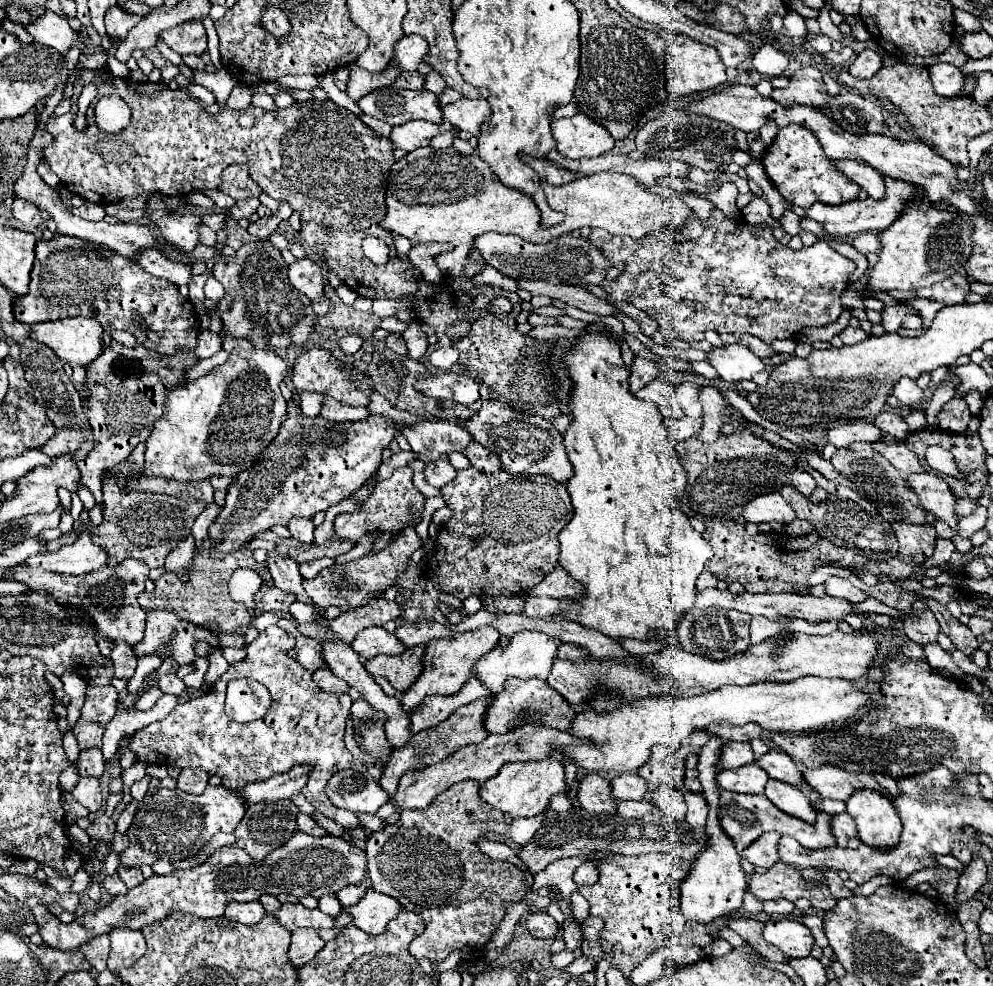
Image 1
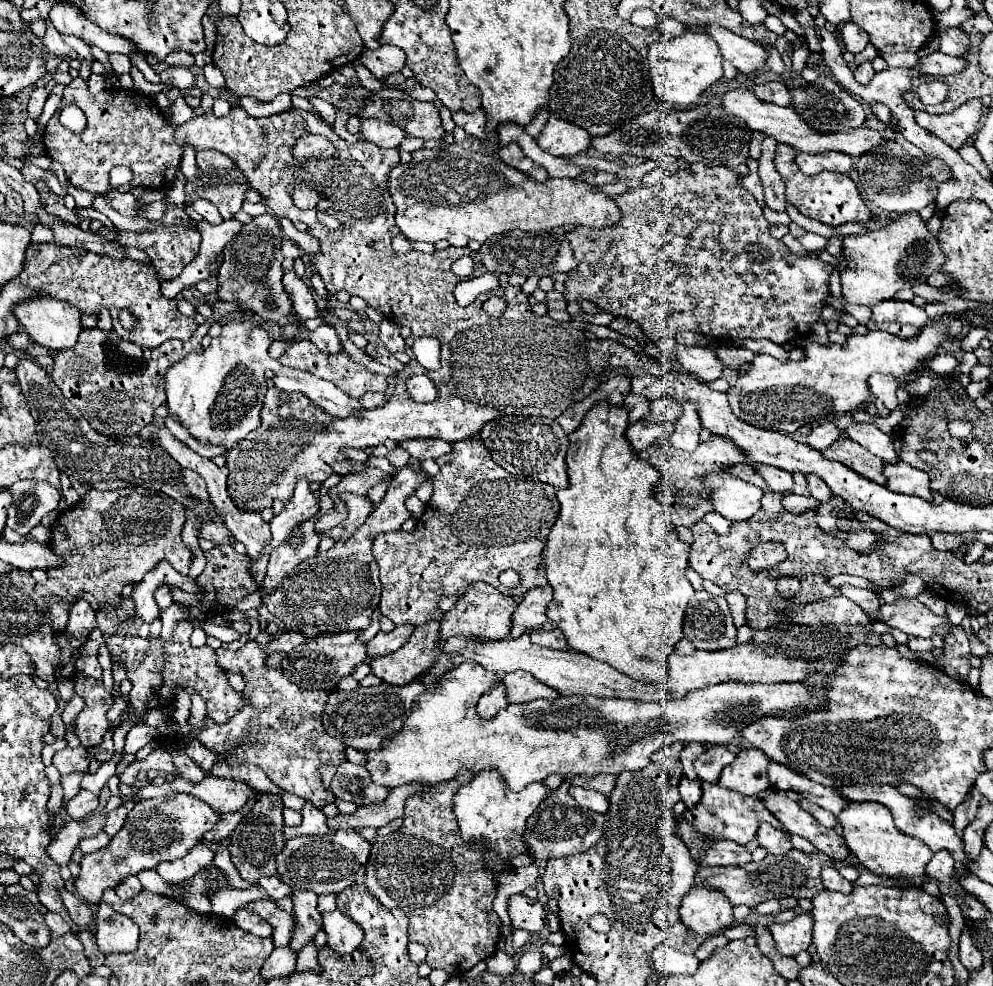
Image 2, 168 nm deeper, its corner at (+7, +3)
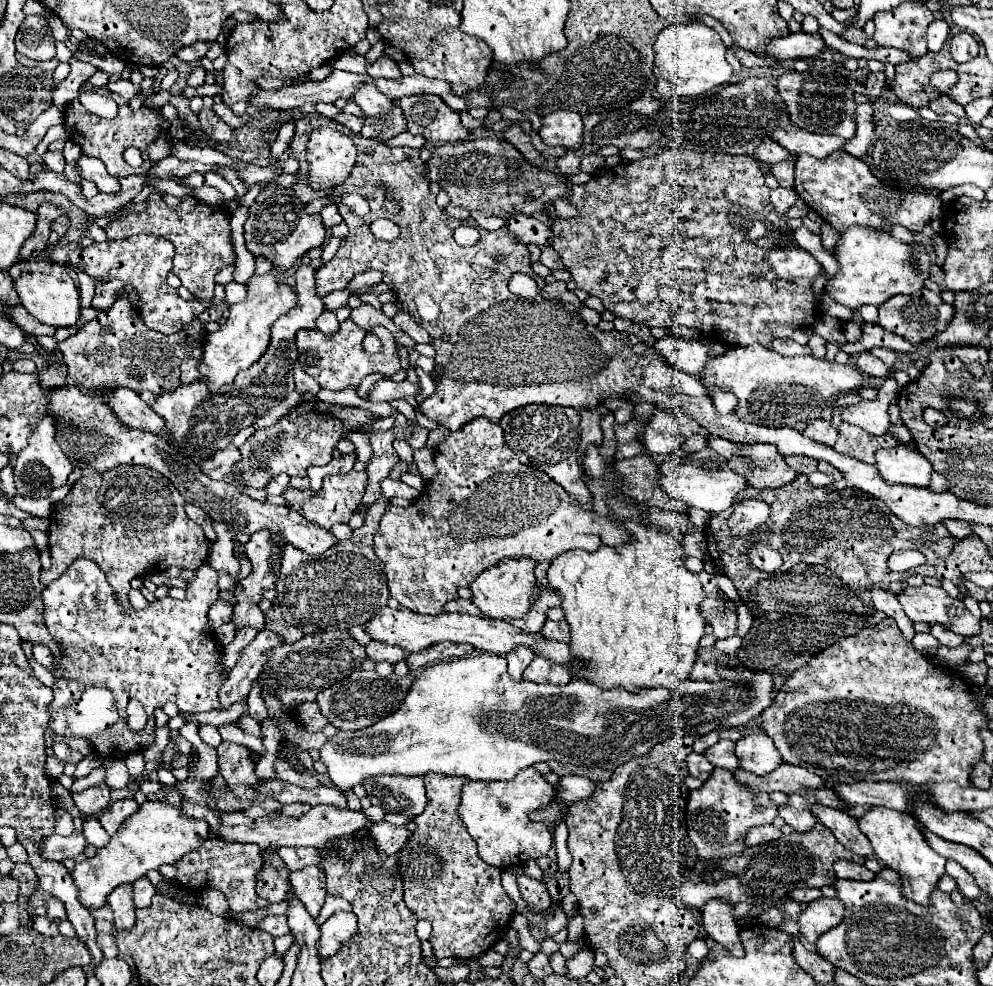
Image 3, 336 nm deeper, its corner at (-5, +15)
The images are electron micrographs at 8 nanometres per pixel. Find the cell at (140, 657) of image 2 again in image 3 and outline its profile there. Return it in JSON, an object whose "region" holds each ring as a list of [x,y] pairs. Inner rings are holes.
{"region":[[[78,558],[72,562],[66,572],[50,582],[42,592],[44,602],[44,622],[60,646],[60,656],[54,658],[54,672],[56,678],[52,692],[54,698],[48,704],[50,722],[48,730],[62,738],[84,738],[92,742],[96,752],[108,760],[124,760],[132,752],[144,752],[155,741],[154,708],[164,706],[166,702],[174,702],[180,712],[208,712],[220,710],[218,704],[218,690],[220,684],[228,678],[220,674],[220,660],[222,652],[218,650],[217,642],[208,628],[208,608],[218,598],[218,574],[206,562],[194,572],[194,578],[188,582],[186,598],[174,600],[170,596],[150,602],[144,610],[130,610],[128,614],[122,612],[122,604],[118,596],[112,592],[112,586],[106,582],[104,572],[94,560]],[[130,698],[138,698],[148,714],[148,724],[144,730],[134,732],[126,730],[126,704]]]}

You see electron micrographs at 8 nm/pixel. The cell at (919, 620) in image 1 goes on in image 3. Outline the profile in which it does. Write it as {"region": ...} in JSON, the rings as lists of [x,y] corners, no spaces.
{"region":[[[932,624],[932,630],[930,634],[944,646],[950,646],[950,648],[956,648],[960,644],[964,644],[964,636],[956,636],[952,630],[948,630],[946,626],[942,624]]]}

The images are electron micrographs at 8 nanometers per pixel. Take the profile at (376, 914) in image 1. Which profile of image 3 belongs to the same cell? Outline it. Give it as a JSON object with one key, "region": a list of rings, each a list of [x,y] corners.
{"region":[[[336,912],[320,926],[320,938],[316,942],[318,956],[328,958],[336,954],[352,934],[356,934],[356,916],[352,916],[352,912]]]}

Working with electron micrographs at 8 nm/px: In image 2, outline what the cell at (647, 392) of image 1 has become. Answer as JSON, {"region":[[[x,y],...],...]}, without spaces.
{"region":[[[630,392],[624,400],[624,406],[628,408],[628,416],[630,416],[630,422],[638,422],[642,420],[644,416],[648,416],[650,412],[650,400],[640,396],[640,394],[634,394]]]}

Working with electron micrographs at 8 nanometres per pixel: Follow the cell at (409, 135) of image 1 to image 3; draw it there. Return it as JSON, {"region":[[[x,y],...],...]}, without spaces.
{"region":[[[364,82],[352,96],[352,102],[356,102],[366,116],[386,114],[392,106],[392,102],[384,94],[380,94],[372,82]]]}

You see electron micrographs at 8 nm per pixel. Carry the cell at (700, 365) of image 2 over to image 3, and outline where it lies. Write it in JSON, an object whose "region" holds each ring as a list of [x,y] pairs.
{"region":[[[664,336],[656,340],[654,350],[658,356],[664,358],[666,364],[678,368],[684,374],[700,374],[704,362],[710,360],[708,348],[696,340],[684,340],[678,336]]]}

